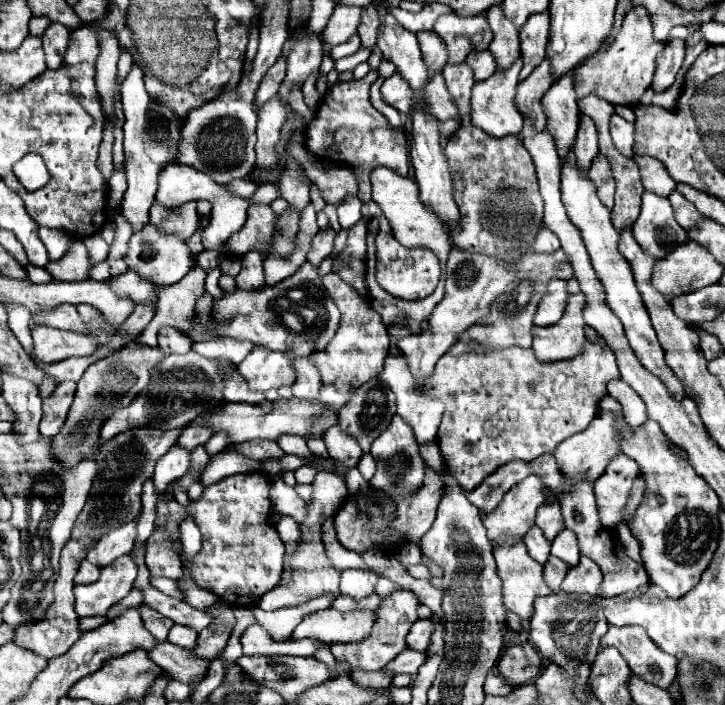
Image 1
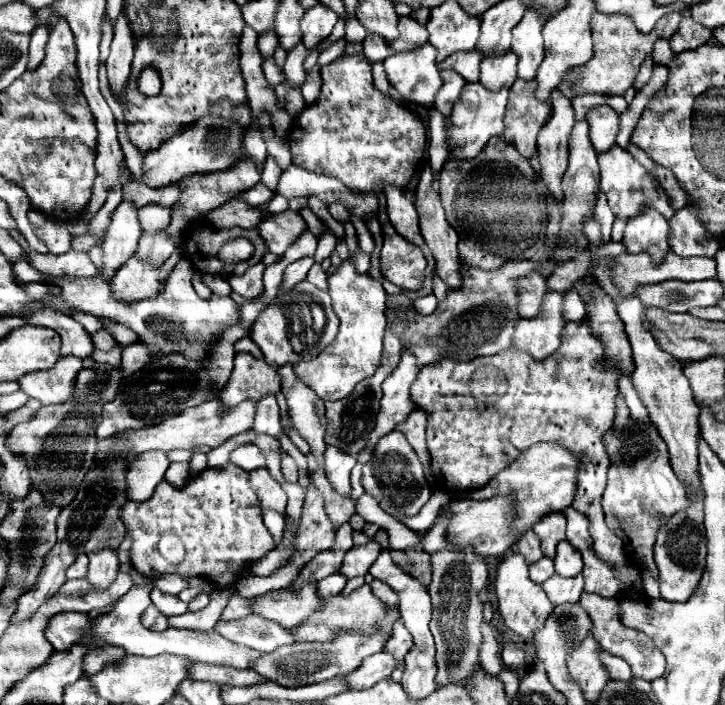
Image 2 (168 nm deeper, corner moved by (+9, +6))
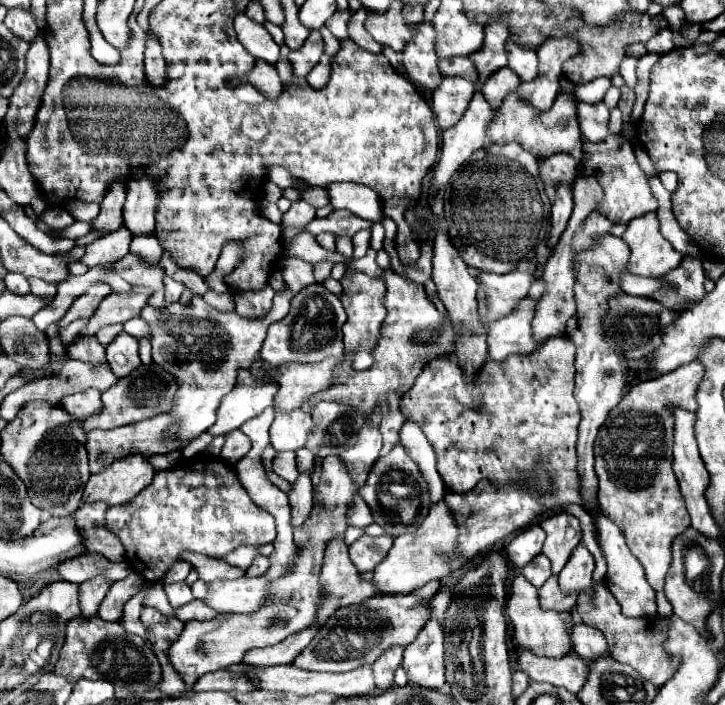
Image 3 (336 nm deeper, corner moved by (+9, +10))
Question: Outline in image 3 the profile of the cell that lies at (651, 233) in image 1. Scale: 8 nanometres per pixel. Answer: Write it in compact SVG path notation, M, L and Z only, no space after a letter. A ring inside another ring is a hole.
M655 212L639 216L627 224L623 240L631 248L627 270L639 276L663 276L681 264L679 252L667 244L659 232Z

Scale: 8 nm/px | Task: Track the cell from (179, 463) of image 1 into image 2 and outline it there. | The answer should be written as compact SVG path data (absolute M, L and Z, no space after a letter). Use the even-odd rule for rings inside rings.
M159 450L143 452L135 460L127 462L125 474L127 500L145 502L155 492L155 486L163 480L167 468L169 468L167 454Z

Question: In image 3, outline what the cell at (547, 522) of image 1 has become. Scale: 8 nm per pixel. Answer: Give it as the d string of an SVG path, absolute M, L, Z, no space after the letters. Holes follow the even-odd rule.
M547 516L539 524L545 532L545 544L543 554L551 560L553 574L559 574L563 564L569 560L573 548L581 542L581 526L575 516Z

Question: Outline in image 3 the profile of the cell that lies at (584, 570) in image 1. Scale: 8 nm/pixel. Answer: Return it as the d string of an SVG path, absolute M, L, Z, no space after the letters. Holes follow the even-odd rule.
M551 576L551 580L547 580L547 584L543 584L539 588L539 602L543 604L543 608L551 608L557 612L569 612L577 598L575 594L563 594L557 582L557 576Z

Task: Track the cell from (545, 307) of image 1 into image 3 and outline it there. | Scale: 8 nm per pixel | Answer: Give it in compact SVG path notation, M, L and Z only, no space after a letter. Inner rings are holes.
M513 270L507 274L477 272L477 278L487 288L491 320L501 320L503 316L515 312L519 302L527 298L529 286L535 282L535 276L527 270Z

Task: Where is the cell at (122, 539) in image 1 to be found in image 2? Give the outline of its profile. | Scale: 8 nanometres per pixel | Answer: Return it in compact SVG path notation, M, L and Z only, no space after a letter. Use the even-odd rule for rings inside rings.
M105 548L97 554L89 554L89 560L91 562L89 562L87 580L95 590L107 590L119 572L119 560L115 550Z

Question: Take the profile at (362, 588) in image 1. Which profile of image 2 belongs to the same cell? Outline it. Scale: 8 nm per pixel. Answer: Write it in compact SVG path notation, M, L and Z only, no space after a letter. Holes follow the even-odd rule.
M371 540L363 546L353 546L347 554L345 554L345 560L343 560L343 566L341 566L341 574L347 576L347 578L355 578L355 576L365 576L371 568L371 564L377 560L377 556L381 554L381 546Z

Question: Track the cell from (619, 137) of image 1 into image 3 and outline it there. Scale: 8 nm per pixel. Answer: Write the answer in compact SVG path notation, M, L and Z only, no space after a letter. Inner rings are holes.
M577 102L577 120L579 120L583 138L591 142L601 142L611 134L609 132L609 108L605 102L597 102L597 104Z

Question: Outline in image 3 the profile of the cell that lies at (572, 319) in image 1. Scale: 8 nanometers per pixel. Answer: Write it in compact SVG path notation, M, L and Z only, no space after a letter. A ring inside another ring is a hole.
M527 298L523 300L523 304L519 304L519 312L491 322L491 336L487 336L491 360L503 362L511 354L531 354L537 350L539 342L531 332L535 306L537 302L533 298Z

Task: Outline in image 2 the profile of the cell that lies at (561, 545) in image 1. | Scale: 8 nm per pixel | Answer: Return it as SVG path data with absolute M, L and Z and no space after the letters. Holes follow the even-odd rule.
M565 540L557 546L557 556L555 556L555 572L559 576L571 578L581 574L583 570L583 558L579 556L579 552L575 552L575 548L571 548L571 544Z

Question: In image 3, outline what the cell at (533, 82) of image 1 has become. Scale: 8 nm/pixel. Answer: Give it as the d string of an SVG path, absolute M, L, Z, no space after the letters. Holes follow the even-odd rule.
M515 92L503 100L499 112L503 112L503 116L499 116L499 120L495 120L495 124L491 124L489 142L499 142L499 144L501 142L517 142L537 158L549 158L549 156L561 154L561 152L573 156L577 162L583 158L573 94L561 92L549 110L537 110L531 104L527 104L525 100L521 100L519 94Z

